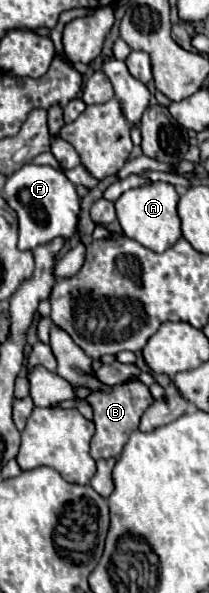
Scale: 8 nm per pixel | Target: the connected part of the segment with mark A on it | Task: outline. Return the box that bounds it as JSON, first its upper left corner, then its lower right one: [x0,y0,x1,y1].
[115,182,181,252]

